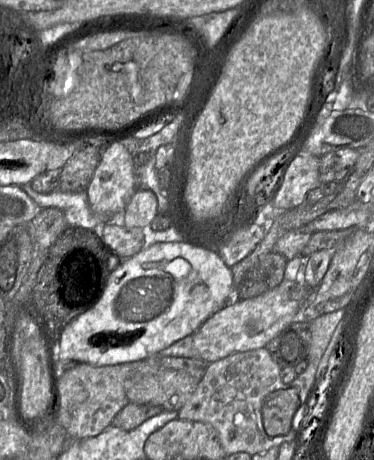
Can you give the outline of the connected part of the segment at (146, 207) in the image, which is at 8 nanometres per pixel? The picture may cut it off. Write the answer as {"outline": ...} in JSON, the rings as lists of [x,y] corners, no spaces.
{"outline":[[[137,189],[125,208],[124,226],[143,228],[150,225],[157,214],[158,200],[154,192],[148,189]]]}

